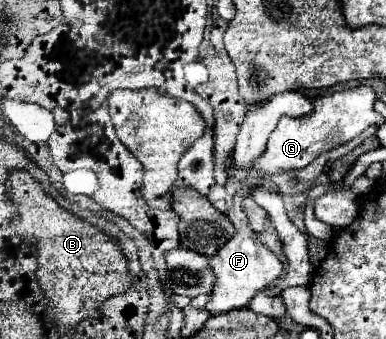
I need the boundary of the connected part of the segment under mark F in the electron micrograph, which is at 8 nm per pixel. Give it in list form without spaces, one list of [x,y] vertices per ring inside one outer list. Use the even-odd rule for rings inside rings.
[[[235,179],[227,181],[227,197],[225,197],[225,217],[233,223],[235,227],[235,235],[217,251],[217,255],[209,257],[209,269],[215,275],[215,283],[211,289],[211,299],[205,305],[205,309],[211,315],[219,315],[219,313],[227,313],[233,307],[241,309],[245,307],[261,289],[265,289],[269,283],[273,283],[275,279],[279,279],[283,265],[277,259],[277,255],[273,255],[273,251],[269,251],[267,247],[263,247],[255,233],[251,231],[245,213],[241,211],[241,199],[245,199],[249,195],[249,189],[241,183],[237,183]]]

